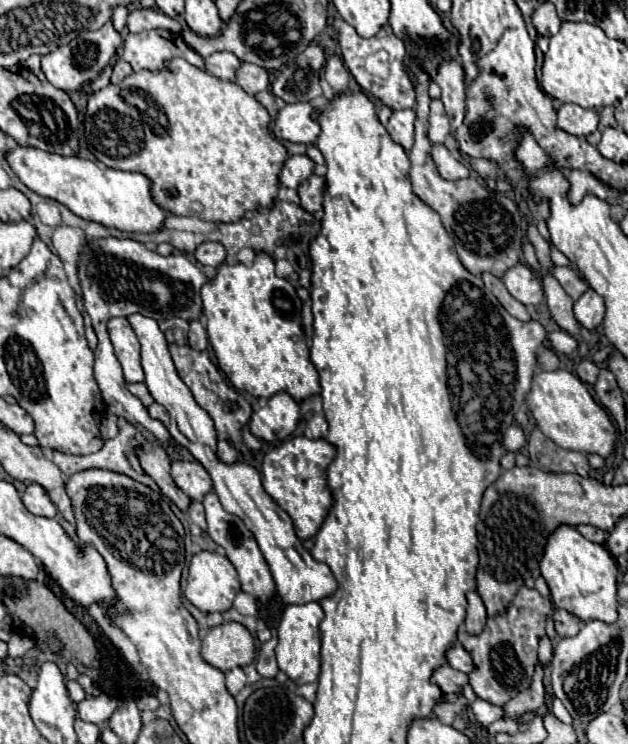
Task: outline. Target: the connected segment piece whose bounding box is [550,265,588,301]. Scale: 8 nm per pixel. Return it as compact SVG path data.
M554 265L550 273L558 279L558 283L564 287L564 291L566 291L574 301L580 299L582 293L588 289L588 285L582 281L582 277L580 277L574 269L570 269L570 267L558 267L558 265Z

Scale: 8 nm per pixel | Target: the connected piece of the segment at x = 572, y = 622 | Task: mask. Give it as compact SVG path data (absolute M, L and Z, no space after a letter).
M556 609L552 617L554 617L554 623L556 623L556 633L560 637L574 637L574 635L578 635L580 625L582 625L582 621L578 617L574 617L572 613L568 613L564 609Z

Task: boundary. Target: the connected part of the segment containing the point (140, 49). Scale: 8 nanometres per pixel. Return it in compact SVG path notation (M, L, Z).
M152 29L142 33L128 33L128 37L124 39L122 59L126 59L134 71L158 71L162 63L172 57L184 57L188 63L204 69L202 57L194 49L190 49L178 33Z

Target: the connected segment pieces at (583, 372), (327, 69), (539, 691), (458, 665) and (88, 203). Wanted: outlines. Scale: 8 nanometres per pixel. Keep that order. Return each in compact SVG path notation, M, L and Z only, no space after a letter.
M584 359L584 361L580 361L580 365L576 367L576 373L578 373L578 377L580 377L584 383L594 385L594 383L596 383L596 379L598 379L600 367L598 367L594 361Z
M330 53L326 57L326 63L324 63L324 77L326 81L332 85L334 93L342 93L348 89L348 69L344 67L342 59L336 55L336 53Z
M536 663L536 671L532 677L530 687L526 687L524 691L520 691L516 697L512 697L506 705L506 717L516 717L524 711L536 711L544 705L544 685L542 685L542 677L544 677L544 667L540 663Z
M452 645L452 647L446 651L446 661L448 661L454 669L458 669L458 671L462 671L462 673L470 673L470 671L474 669L472 659L470 659L468 651L466 651L462 645Z
M16 145L6 153L8 165L14 169L18 179L34 193L54 199L68 207L74 215L94 221L120 231L150 233L162 227L162 219L168 215L162 207L152 201L150 181L142 173L128 173L110 167L98 167L94 161L80 159L76 155L64 157L42 151L38 147Z

